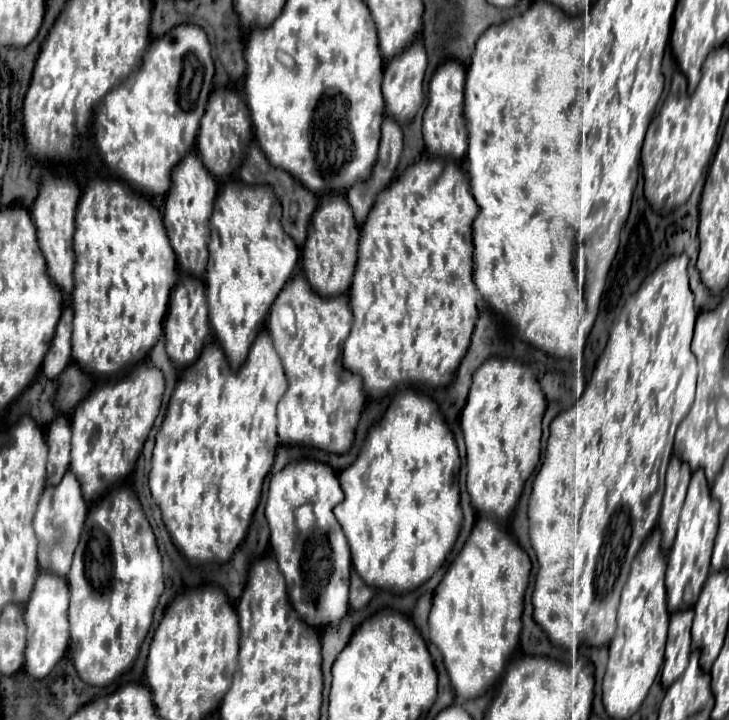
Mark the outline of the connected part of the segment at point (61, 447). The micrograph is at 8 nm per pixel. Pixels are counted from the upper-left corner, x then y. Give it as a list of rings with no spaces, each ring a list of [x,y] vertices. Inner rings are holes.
[[[61,416],[61,420],[53,420],[47,428],[47,444],[49,444],[49,462],[47,462],[47,484],[57,484],[69,468],[71,462],[71,432],[69,418]]]

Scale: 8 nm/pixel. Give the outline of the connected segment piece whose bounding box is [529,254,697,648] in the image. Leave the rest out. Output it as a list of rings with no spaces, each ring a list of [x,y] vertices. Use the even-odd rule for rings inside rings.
[[[679,254],[667,258],[663,264],[659,264],[651,276],[647,276],[639,290],[631,294],[619,316],[615,316],[611,330],[609,330],[609,340],[607,340],[607,354],[599,356],[593,376],[587,382],[581,398],[567,410],[559,412],[557,418],[551,422],[551,436],[547,440],[547,458],[533,482],[533,494],[529,498],[529,536],[533,550],[539,560],[539,574],[533,590],[533,608],[535,608],[535,620],[541,624],[541,628],[549,634],[551,642],[557,646],[573,648],[577,644],[589,644],[589,646],[603,646],[609,644],[613,632],[615,632],[615,616],[617,616],[617,606],[619,606],[619,594],[625,584],[629,564],[633,562],[637,550],[641,548],[643,540],[649,536],[653,530],[653,522],[657,524],[659,508],[661,508],[661,498],[663,498],[663,488],[665,488],[665,470],[667,462],[673,452],[673,436],[679,426],[679,422],[685,418],[693,404],[693,394],[695,394],[695,380],[697,380],[697,362],[691,352],[691,336],[693,336],[693,324],[697,318],[697,308],[693,304],[693,292],[689,288],[689,276],[687,276],[687,264],[689,256]]]

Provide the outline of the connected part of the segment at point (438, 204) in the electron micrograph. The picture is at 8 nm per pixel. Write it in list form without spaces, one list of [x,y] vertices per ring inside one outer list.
[[[421,156],[411,166],[407,166],[403,170],[403,174],[389,184],[389,188],[385,188],[383,192],[377,194],[377,200],[375,200],[367,220],[361,224],[359,260],[357,260],[353,284],[349,290],[349,304],[353,310],[353,328],[351,328],[351,334],[343,346],[345,368],[363,378],[363,384],[365,384],[365,390],[369,396],[381,398],[387,392],[391,392],[391,388],[399,388],[399,386],[415,386],[415,384],[447,386],[453,380],[453,374],[469,348],[475,320],[479,314],[479,308],[477,308],[479,306],[479,292],[477,292],[477,286],[473,282],[473,236],[471,236],[471,224],[473,224],[475,216],[477,216],[477,204],[473,200],[469,178],[455,160],[451,160],[451,164],[447,164],[447,160],[441,160],[441,158]]]

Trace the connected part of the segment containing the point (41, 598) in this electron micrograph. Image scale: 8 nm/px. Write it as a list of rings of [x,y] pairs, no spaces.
[[[39,570],[31,598],[25,604],[25,624],[27,624],[25,670],[33,678],[45,678],[63,658],[69,646],[69,586],[65,580],[61,580],[61,576],[53,576],[53,572]]]

